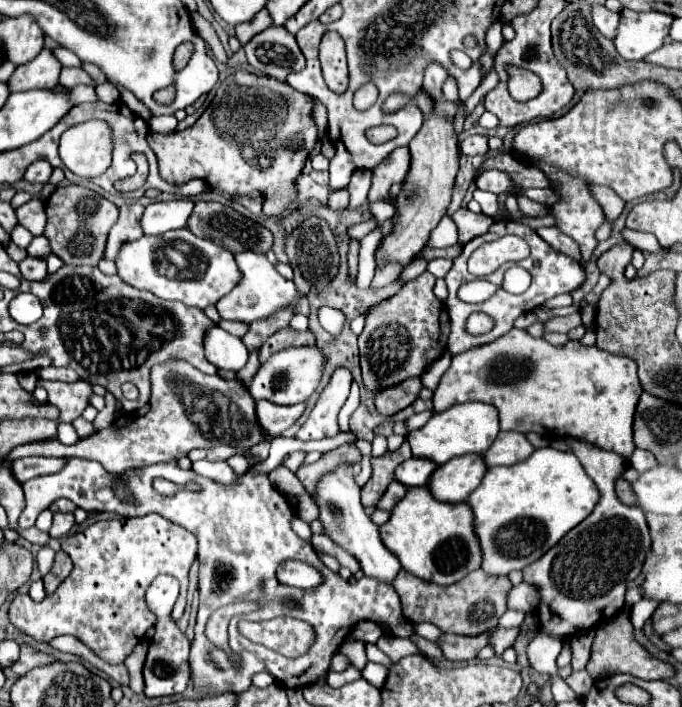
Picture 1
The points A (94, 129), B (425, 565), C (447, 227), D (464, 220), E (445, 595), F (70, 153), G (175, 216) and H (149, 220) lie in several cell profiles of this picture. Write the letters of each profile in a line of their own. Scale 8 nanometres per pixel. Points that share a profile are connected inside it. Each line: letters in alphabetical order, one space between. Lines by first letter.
A F
B
C
D
E
G H

